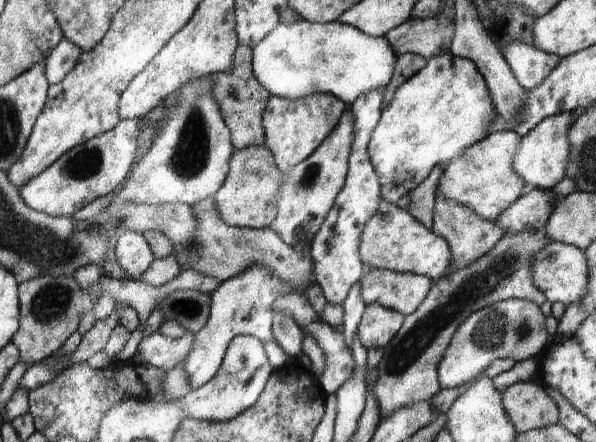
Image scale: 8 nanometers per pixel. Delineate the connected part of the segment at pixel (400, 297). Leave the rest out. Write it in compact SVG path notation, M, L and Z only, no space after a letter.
M363 264L359 290L364 305L376 305L408 316L423 305L434 283L418 274L394 273Z

